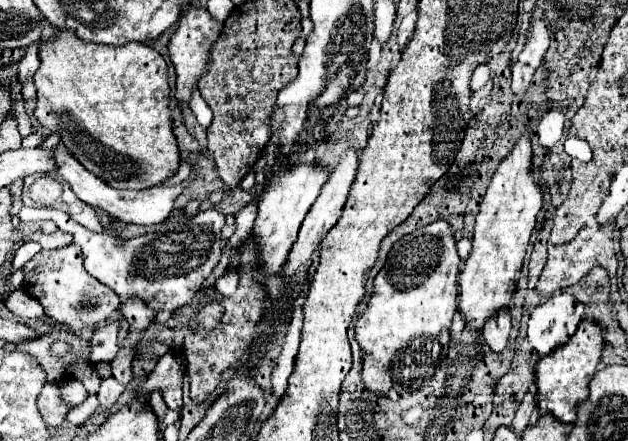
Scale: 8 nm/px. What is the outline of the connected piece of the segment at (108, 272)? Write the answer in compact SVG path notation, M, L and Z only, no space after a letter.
M23 207L19 217L21 221L53 219L59 229L67 233L71 231L73 243L83 249L85 269L89 275L111 287L119 295L121 303L141 299L153 311L173 311L189 305L221 259L221 229L225 225L225 217L215 209L199 211L189 219L165 221L157 231L127 241L117 241L109 231L95 233L85 229L81 223L57 209Z

